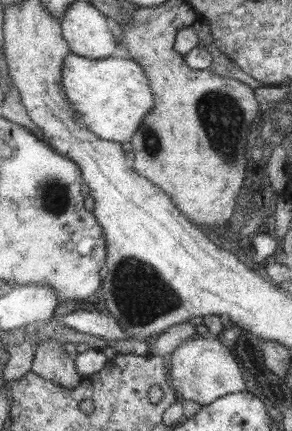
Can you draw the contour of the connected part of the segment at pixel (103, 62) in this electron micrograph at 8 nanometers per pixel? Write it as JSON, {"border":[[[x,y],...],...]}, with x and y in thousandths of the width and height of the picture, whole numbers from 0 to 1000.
{"border":[[[240,121],[212,148],[209,190],[257,255],[260,281],[342,323],[404,332],[445,327],[486,274],[527,253],[527,220],[500,169],[449,137],[284,135]]]}

